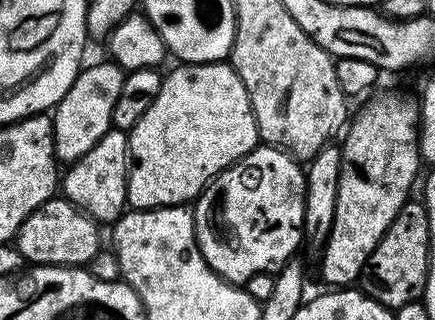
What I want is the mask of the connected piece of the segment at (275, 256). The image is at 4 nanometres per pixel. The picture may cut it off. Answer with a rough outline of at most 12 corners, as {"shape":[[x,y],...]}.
{"shape":[[258,145],[221,171],[228,283],[275,276],[304,242],[305,168]]}

